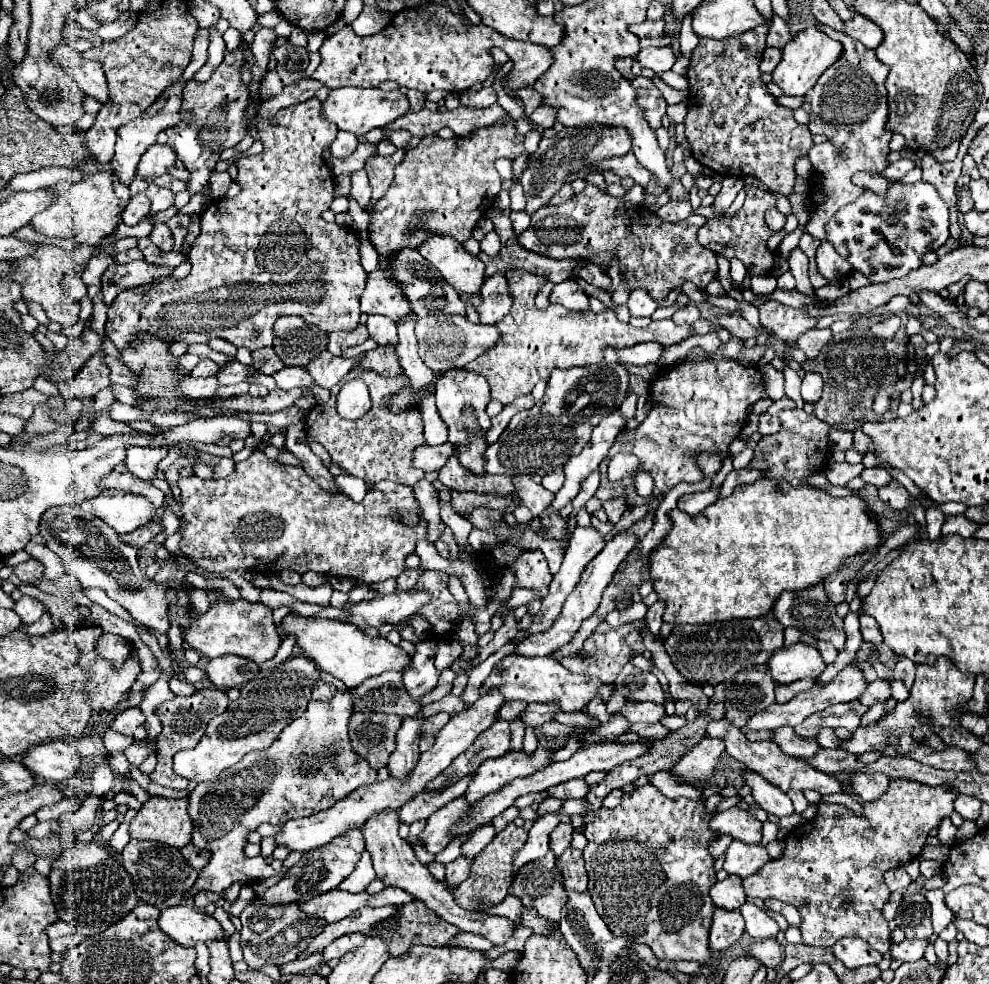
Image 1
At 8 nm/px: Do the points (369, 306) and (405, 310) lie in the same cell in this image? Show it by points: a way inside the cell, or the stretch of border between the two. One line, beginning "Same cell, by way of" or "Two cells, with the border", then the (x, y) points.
Same cell, by way of (373, 295), (382, 297)

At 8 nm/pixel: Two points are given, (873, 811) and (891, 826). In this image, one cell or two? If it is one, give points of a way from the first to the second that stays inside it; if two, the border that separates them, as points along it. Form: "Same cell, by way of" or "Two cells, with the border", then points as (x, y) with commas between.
Same cell, by way of (883, 817)

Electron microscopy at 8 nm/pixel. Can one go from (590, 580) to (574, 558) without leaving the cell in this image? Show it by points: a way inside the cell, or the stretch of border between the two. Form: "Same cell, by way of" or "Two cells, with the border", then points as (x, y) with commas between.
Two cells, with the border (555, 622), (563, 610), (564, 602), (576, 589), (576, 584), (580, 581), (580, 576), (584, 573), (585, 567), (604, 549), (606, 542)

